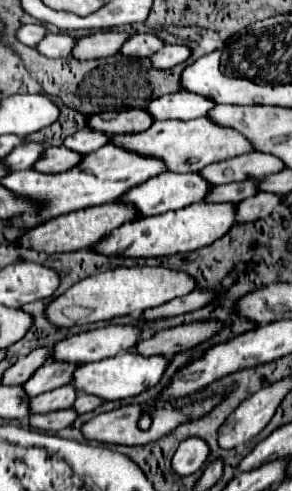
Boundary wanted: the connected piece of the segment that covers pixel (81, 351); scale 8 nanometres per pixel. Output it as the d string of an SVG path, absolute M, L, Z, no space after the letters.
M120 324L80 332L76 336L70 336L68 340L58 342L54 346L52 360L88 364L112 358L120 352L130 352L132 348L136 348L136 344L142 342L142 334L144 332L138 326L120 326Z

